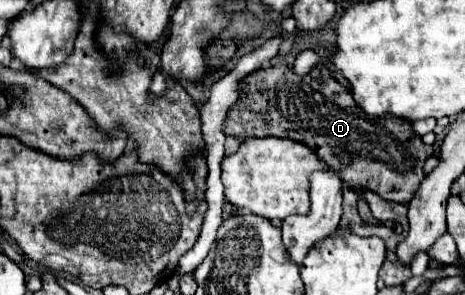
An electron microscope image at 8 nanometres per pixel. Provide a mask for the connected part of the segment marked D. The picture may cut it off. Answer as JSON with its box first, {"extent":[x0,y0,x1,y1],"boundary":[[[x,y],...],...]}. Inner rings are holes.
{"extent":[225,63,433,223],"boundary":[[[279,63],[277,67],[257,69],[247,75],[241,89],[249,91],[249,95],[241,95],[229,109],[225,135],[285,137],[309,145],[323,163],[337,171],[343,185],[359,195],[359,211],[367,223],[375,223],[363,197],[367,191],[373,191],[383,199],[409,203],[425,179],[419,155],[431,155],[433,147],[421,141],[421,135],[413,131],[411,121],[365,115],[353,103],[347,89],[329,75],[325,75],[323,81],[315,81],[309,73],[295,75],[287,63]],[[335,151],[343,151],[349,157],[349,163],[341,163]]]}

